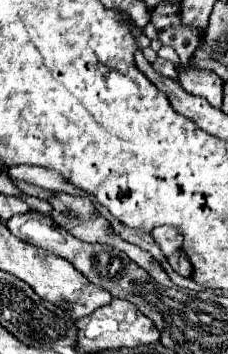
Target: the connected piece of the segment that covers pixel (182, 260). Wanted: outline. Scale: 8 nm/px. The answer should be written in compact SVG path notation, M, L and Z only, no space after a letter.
M176 252L174 256L170 256L168 258L168 262L170 262L170 266L180 274L180 276L190 276L192 274L192 266L190 266L190 260L188 260L188 256L186 256L186 252Z

